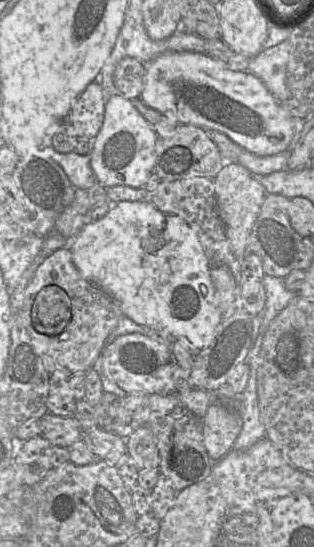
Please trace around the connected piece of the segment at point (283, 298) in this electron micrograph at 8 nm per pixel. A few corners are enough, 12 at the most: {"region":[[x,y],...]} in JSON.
{"region":[[264,275],[260,335],[292,301],[284,278]]}

